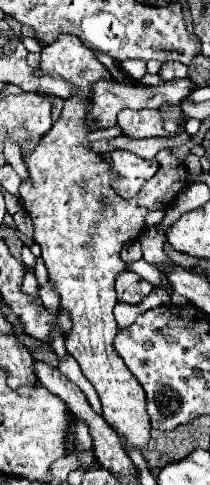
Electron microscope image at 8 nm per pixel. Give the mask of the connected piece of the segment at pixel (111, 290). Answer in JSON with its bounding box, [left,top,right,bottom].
[19,34,193,450]

